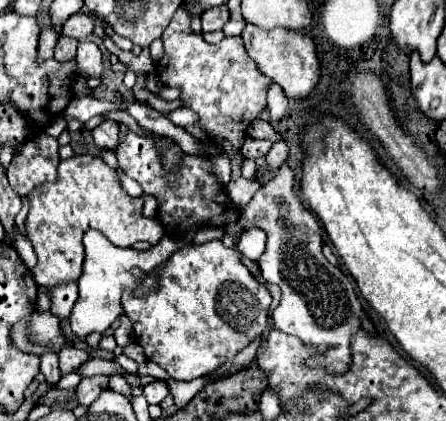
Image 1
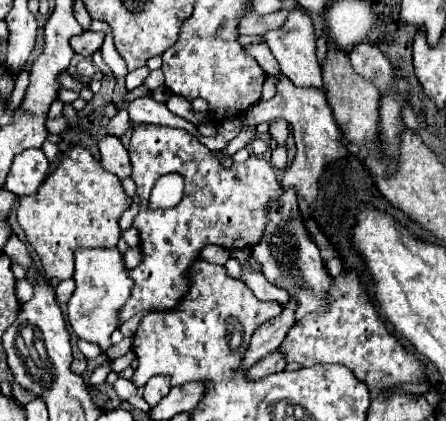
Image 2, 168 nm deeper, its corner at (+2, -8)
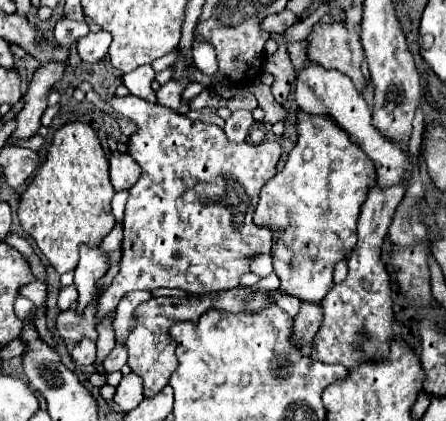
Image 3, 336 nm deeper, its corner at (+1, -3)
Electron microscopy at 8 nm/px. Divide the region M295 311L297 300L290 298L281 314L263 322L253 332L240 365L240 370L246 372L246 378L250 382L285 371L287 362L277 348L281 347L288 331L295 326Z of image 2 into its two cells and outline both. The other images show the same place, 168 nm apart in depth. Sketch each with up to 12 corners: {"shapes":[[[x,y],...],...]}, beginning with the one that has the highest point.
{"shapes":[[[297,300],[253,332],[240,370],[281,347],[295,326]],[[279,351],[270,352],[246,372],[250,382],[285,371],[287,362]]]}

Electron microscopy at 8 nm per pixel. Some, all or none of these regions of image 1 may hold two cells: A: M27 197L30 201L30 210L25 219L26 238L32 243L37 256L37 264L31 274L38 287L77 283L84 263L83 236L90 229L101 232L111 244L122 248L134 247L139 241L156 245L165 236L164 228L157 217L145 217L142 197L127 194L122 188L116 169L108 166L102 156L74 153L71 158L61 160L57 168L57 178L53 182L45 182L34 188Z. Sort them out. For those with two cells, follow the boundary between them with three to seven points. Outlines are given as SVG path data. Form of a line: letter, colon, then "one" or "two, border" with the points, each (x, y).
A: one

